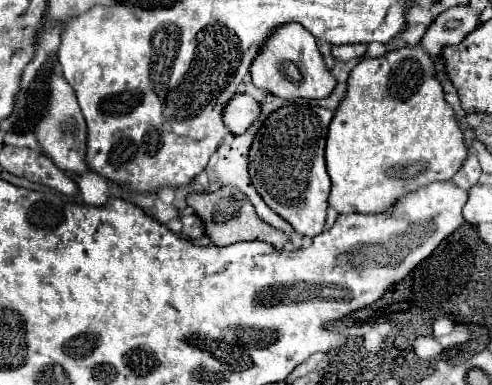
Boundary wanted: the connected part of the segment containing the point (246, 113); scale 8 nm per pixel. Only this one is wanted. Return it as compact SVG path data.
M234 95L224 109L224 123L234 135L242 135L260 117L260 105L250 95Z

